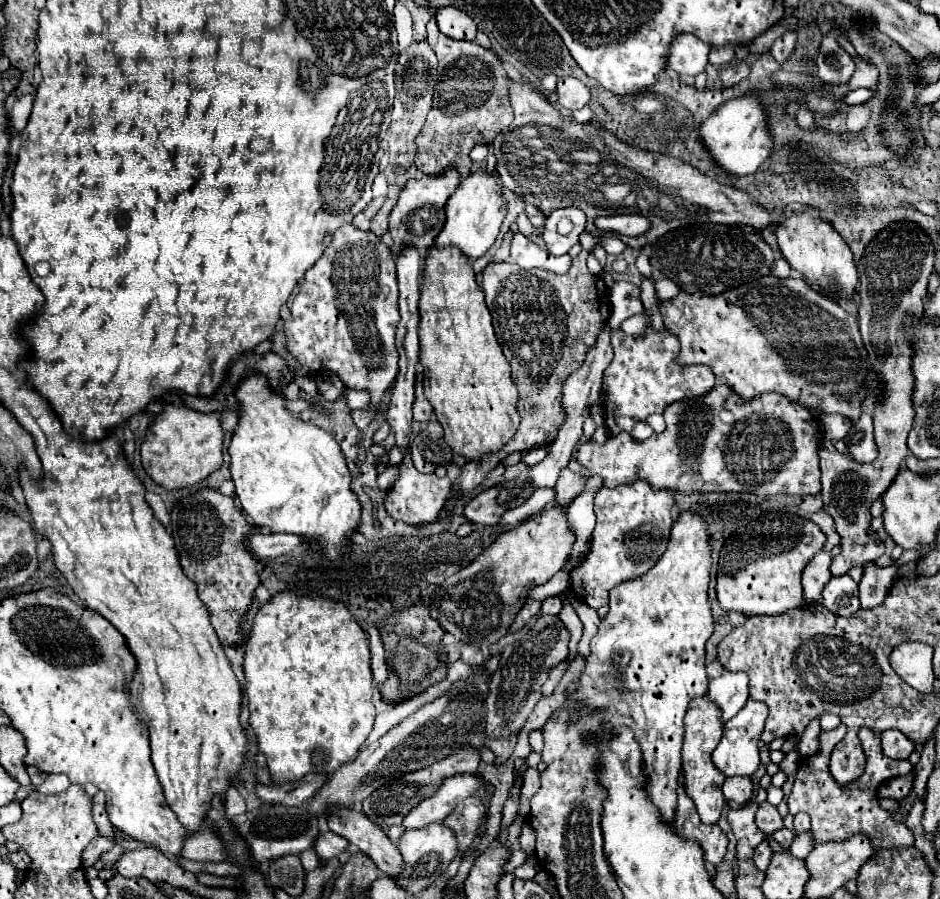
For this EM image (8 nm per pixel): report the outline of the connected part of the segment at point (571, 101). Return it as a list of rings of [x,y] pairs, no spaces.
[[[559,78],[555,92],[557,92],[559,104],[569,110],[579,110],[589,102],[587,86],[577,78]]]

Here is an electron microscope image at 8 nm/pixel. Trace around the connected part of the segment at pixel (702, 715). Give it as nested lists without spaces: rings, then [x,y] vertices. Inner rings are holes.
[[[707,696],[691,700],[685,714],[685,742],[683,742],[681,754],[683,754],[685,790],[693,798],[703,824],[715,824],[721,816],[721,808],[725,802],[721,792],[725,778],[723,774],[719,774],[719,770],[711,762],[711,752],[717,748],[721,734],[723,734],[723,720],[719,718],[719,708],[715,706],[715,702],[711,702],[711,698]]]

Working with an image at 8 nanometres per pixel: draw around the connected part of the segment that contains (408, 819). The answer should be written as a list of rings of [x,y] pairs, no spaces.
[[[459,774],[459,776],[445,778],[445,782],[441,784],[441,788],[437,790],[437,794],[433,798],[423,800],[415,810],[411,810],[405,816],[403,828],[419,830],[433,822],[443,822],[443,818],[447,818],[447,814],[459,802],[469,798],[479,788],[479,784],[481,784],[481,778],[471,776],[471,774]]]

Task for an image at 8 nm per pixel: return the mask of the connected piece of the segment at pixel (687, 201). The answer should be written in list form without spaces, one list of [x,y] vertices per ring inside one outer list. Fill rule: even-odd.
[[[509,80],[509,90],[515,120],[493,140],[497,174],[505,188],[537,206],[543,214],[551,214],[555,208],[575,206],[587,214],[587,230],[597,234],[615,234],[595,226],[595,218],[599,216],[645,216],[649,220],[647,232],[635,238],[619,236],[631,248],[651,244],[665,232],[685,224],[739,222],[755,230],[775,224],[757,202],[747,198],[745,192],[705,176],[687,162],[627,146],[607,130],[597,130],[593,124],[577,124],[571,118],[563,118],[529,82]]]

